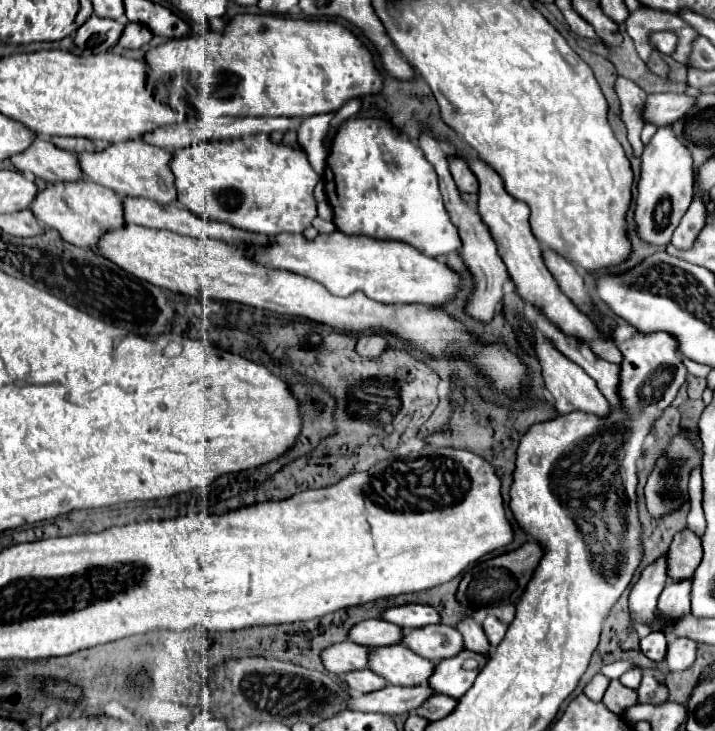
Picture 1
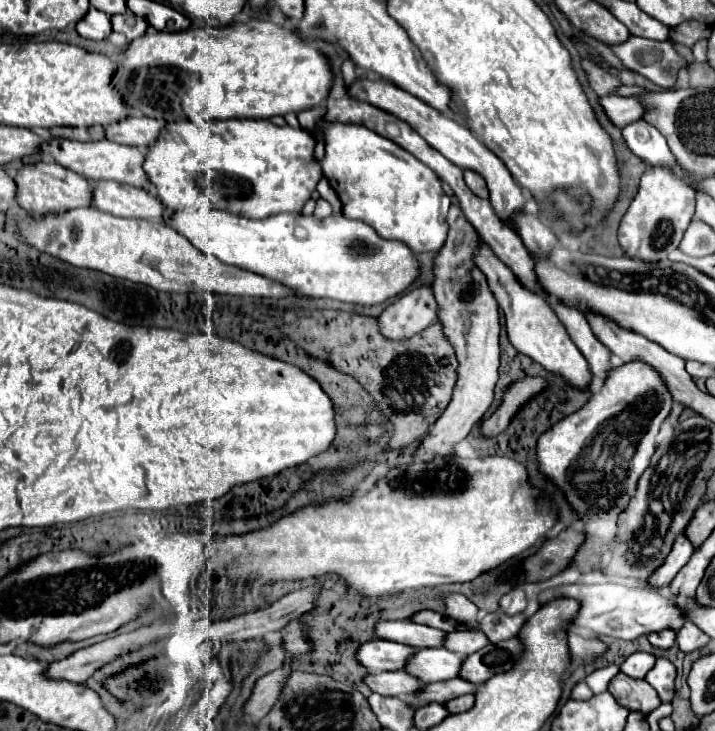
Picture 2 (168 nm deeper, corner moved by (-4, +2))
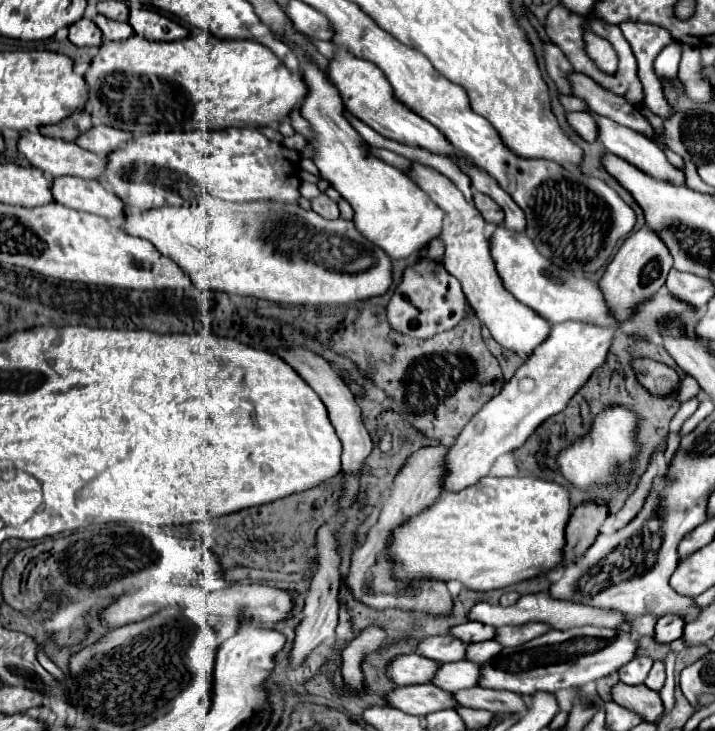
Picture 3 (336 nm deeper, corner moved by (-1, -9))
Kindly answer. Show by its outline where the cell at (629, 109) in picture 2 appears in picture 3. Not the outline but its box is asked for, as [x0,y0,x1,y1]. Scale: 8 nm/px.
[566,113,598,143]

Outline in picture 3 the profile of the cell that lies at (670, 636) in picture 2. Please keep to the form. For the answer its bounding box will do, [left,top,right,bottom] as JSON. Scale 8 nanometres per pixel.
[654,615,684,643]

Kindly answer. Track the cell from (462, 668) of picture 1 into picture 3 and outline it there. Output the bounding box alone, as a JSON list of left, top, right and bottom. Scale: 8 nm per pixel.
[482,627,638,697]

